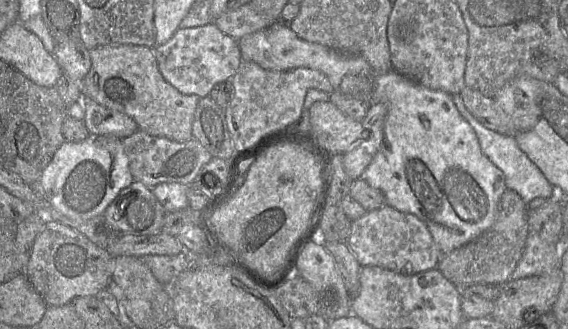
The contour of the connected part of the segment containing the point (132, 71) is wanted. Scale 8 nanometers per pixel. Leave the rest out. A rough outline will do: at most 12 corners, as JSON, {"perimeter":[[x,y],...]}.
{"perimeter":[[154,48],[89,50],[82,97],[140,130],[193,138],[200,97],[162,76]]}

